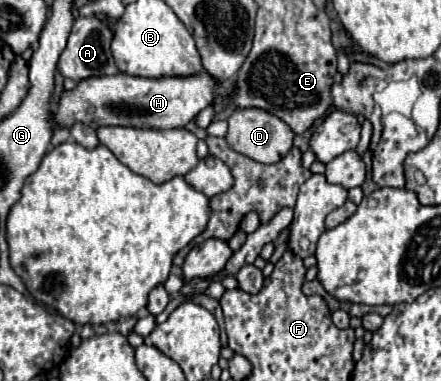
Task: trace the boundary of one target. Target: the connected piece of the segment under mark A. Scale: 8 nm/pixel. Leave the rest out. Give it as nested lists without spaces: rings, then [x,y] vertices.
[[[77,17],[73,23],[73,33],[69,35],[67,47],[59,59],[59,73],[67,79],[73,79],[75,83],[99,75],[117,75],[119,69],[113,61],[109,47],[111,39],[113,39],[113,31],[107,27],[103,17]]]

